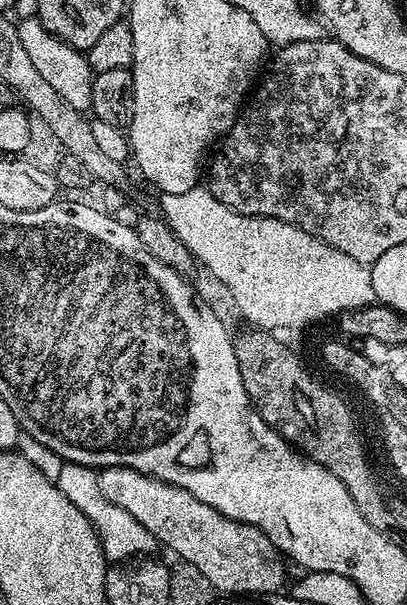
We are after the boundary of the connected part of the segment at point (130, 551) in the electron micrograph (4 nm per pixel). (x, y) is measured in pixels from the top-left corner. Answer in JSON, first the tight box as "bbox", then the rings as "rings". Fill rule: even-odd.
{"bbox":[54,463,157,565],"rings":[[[64,463],[61,468],[61,471],[54,475],[56,488],[66,493],[71,503],[94,525],[104,550],[105,560],[109,564],[119,565],[125,561],[135,560],[137,557],[147,556],[155,552],[152,551],[154,549],[157,550],[156,538],[146,529],[142,529],[142,525],[134,521],[134,517],[130,517],[126,509],[114,505],[114,501],[110,501],[102,493],[102,489],[98,489],[98,474],[93,468],[77,463]]]}

